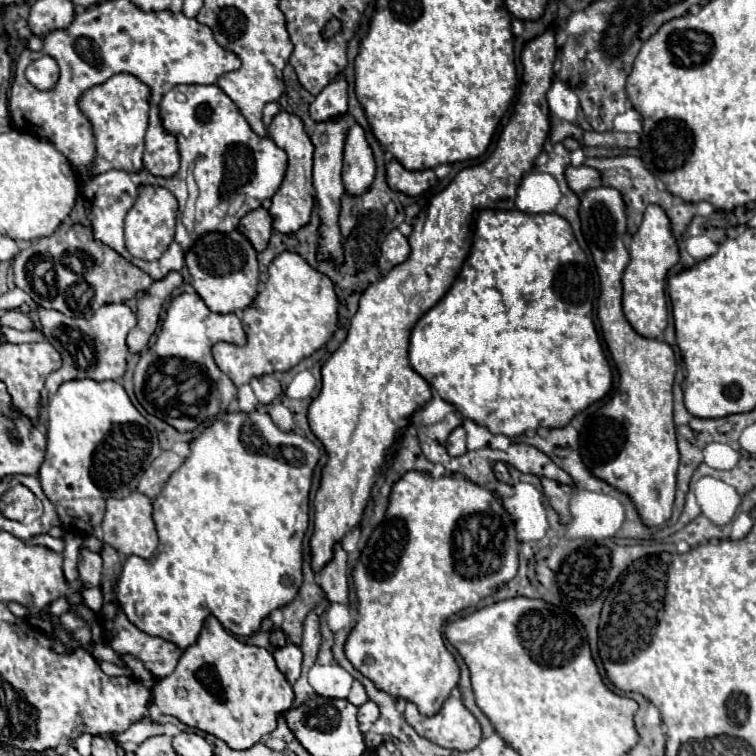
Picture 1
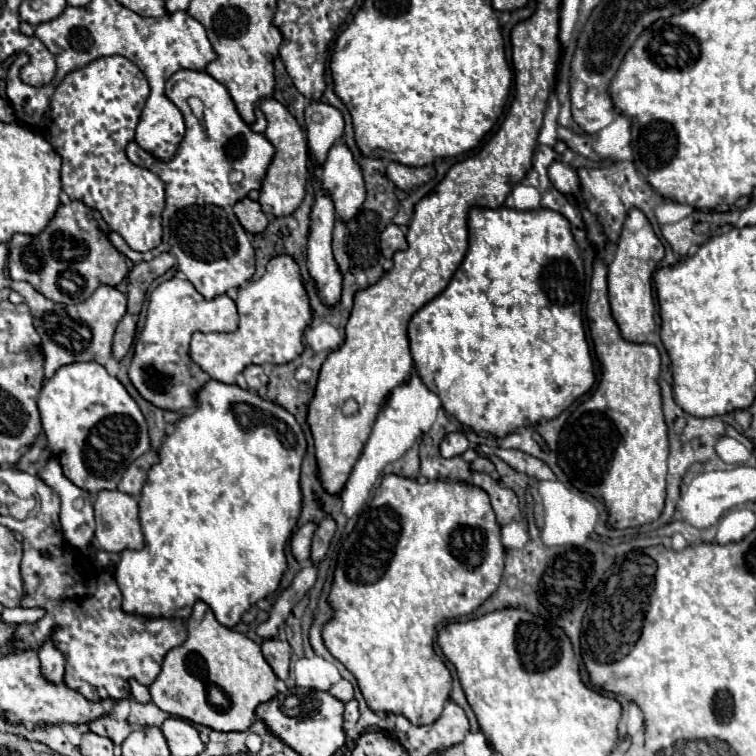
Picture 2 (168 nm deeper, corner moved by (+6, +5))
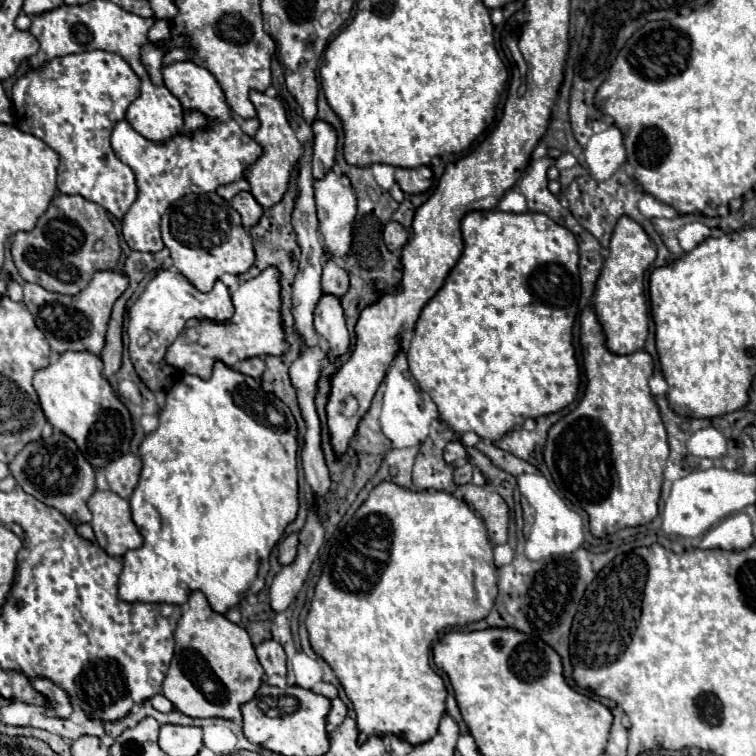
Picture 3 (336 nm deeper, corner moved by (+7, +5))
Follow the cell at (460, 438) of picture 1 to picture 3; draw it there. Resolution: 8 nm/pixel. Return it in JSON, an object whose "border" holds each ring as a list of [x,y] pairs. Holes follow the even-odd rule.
{"border":[[[450,441],[450,443],[446,445],[446,449],[444,449],[444,459],[446,459],[450,465],[454,465],[454,463],[460,461],[460,459],[466,459],[466,449],[464,449],[464,445],[458,443],[458,441]]]}

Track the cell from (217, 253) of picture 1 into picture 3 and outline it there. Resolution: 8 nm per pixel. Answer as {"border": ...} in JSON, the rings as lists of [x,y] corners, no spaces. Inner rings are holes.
{"border":[[[218,193],[184,195],[162,215],[162,241],[170,249],[174,267],[198,289],[210,291],[222,273],[240,275],[254,263],[252,237],[244,231],[238,211]]]}

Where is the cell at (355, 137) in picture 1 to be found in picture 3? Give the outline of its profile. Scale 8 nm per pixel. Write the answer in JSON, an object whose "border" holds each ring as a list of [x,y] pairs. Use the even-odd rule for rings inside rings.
{"border":[[[328,171],[328,175],[314,183],[314,197],[318,207],[318,231],[324,241],[324,249],[332,259],[346,259],[352,245],[352,221],[356,215],[356,195],[348,177]]]}

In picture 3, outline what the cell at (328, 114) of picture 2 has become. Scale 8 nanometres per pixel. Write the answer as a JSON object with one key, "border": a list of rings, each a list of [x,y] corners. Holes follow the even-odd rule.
{"border":[[[316,119],[316,123],[312,125],[312,131],[314,131],[314,159],[312,159],[314,179],[322,179],[334,165],[336,133],[322,119]]]}

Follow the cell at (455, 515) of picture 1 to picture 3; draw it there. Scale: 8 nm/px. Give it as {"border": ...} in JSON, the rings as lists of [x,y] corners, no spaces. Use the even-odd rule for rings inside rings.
{"border":[[[384,481],[370,491],[368,499],[358,507],[354,517],[346,523],[338,543],[342,543],[342,545],[332,545],[328,561],[322,567],[322,575],[320,575],[318,587],[314,591],[310,611],[306,615],[306,629],[308,629],[308,635],[310,635],[310,645],[312,645],[314,653],[318,657],[322,657],[332,667],[340,685],[344,687],[344,693],[348,695],[348,699],[354,705],[356,725],[358,725],[358,743],[360,745],[372,735],[382,737],[382,735],[388,735],[388,733],[404,739],[410,745],[420,745],[420,743],[432,739],[436,735],[438,723],[440,723],[440,719],[444,715],[444,707],[446,707],[444,681],[430,667],[430,645],[432,645],[432,641],[446,627],[458,627],[462,623],[474,623],[474,621],[484,619],[490,613],[494,599],[498,595],[496,565],[494,565],[494,559],[492,559],[492,545],[488,541],[484,521],[480,519],[480,515],[476,515],[476,511],[472,511],[472,507],[468,507],[462,499],[456,499],[454,495],[448,495],[448,493],[442,493],[442,491],[414,493],[414,491],[398,487],[396,483]]]}

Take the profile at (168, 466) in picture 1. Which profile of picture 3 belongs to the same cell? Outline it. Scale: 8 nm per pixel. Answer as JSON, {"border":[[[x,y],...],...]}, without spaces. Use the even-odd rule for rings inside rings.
{"border":[[[128,453],[118,459],[112,459],[106,465],[106,481],[116,495],[120,495],[122,499],[130,499],[138,479],[140,479],[140,471],[142,471],[140,459],[132,453]]]}

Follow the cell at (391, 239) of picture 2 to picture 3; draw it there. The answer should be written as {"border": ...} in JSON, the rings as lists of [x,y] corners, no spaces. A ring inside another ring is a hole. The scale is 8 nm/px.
{"border":[[[390,221],[386,225],[386,229],[384,229],[384,243],[386,243],[386,247],[392,253],[398,253],[406,245],[406,241],[408,241],[408,231],[400,223]]]}

